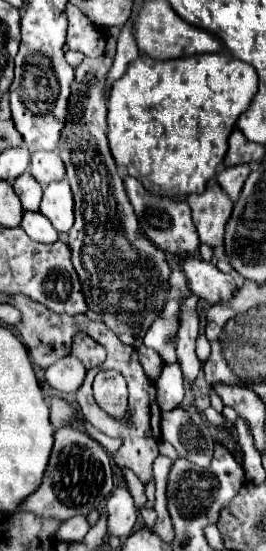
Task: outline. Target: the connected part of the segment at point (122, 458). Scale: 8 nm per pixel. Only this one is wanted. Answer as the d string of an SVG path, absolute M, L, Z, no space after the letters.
M88 371L82 387L78 389L76 393L76 399L78 399L78 405L80 405L80 411L82 411L82 417L84 421L92 423L96 429L100 429L102 433L106 433L108 437L114 437L114 439L120 439L122 445L120 449L112 455L114 463L116 465L124 465L124 467L130 467L138 479L148 485L150 481L154 481L154 475L152 475L152 463L154 459L158 457L158 441L160 441L160 407L156 403L156 399L144 399L144 407L142 411L134 411L136 405L140 403L132 403L128 399L128 419L126 421L120 421L120 419L114 419L110 417L106 411L102 411L96 401L94 401L94 395L92 395L92 379L94 379L94 371Z

